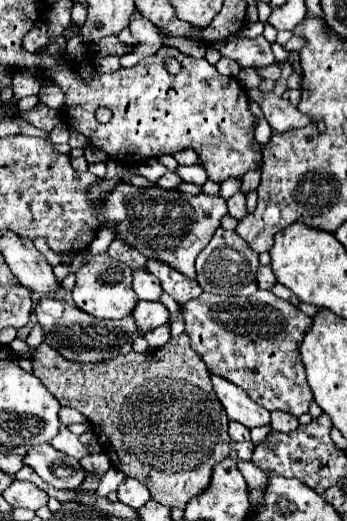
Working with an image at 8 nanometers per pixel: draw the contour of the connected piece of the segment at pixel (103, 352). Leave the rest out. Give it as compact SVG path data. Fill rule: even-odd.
M41 299L35 305L35 317L37 317L37 323L45 329L45 335L47 335L45 343L59 349L59 353L63 357L67 357L71 361L79 361L79 363L105 361L105 359L113 359L117 355L125 355L131 351L133 339L141 335L135 329L133 317L125 317L119 321L97 319L63 299Z

